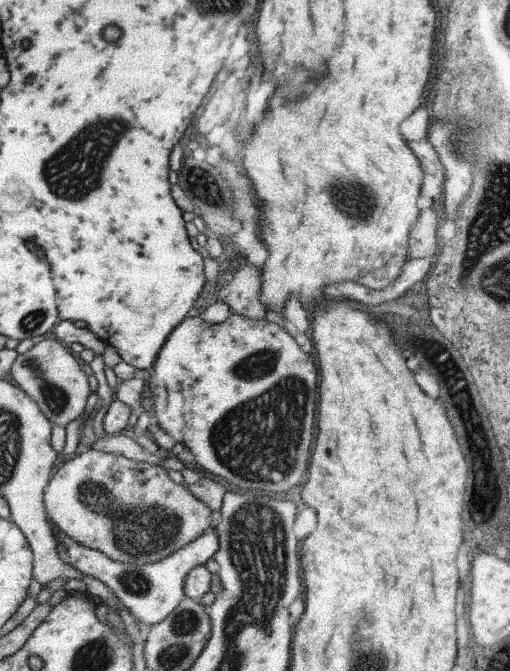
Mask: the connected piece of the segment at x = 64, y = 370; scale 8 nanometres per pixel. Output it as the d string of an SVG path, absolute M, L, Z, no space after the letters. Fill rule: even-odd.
M44 339L14 359L9 374L17 385L40 408L51 425L65 428L71 420L82 414L90 394L87 376L73 358L73 354L57 340Z

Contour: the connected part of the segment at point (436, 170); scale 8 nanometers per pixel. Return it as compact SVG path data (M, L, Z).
M425 140L407 141L413 156L417 158L422 172L421 194L431 200L437 200L443 190L444 172L442 163L435 156L434 149Z

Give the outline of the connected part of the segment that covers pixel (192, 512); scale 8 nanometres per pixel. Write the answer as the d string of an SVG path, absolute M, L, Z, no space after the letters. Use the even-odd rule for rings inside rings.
M84 447L83 452L75 452L69 457L65 462L56 463L42 500L54 529L63 532L73 542L97 550L119 564L142 565L169 556L209 528L211 510L187 490L185 483L161 465L103 454L91 447Z

